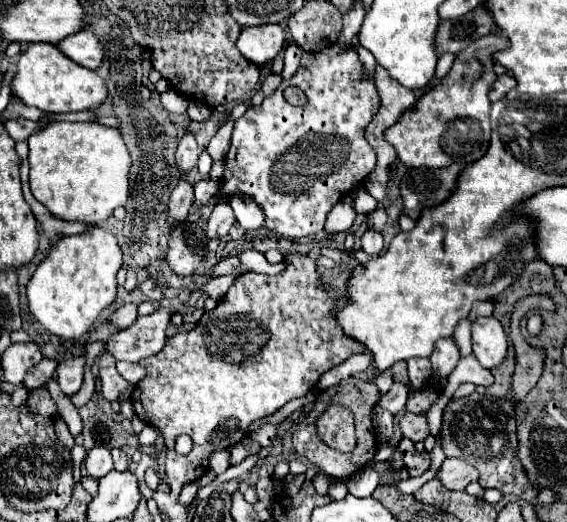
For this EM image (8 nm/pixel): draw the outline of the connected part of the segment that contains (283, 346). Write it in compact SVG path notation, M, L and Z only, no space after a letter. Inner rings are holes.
M297 252L287 254L287 258L289 266L283 274L267 276L247 272L237 276L227 294L217 302L217 308L205 312L193 330L167 338L159 354L139 360L147 374L135 386L131 402L135 414L143 422L155 426L165 438L165 476L173 494L179 494L185 484L197 482L205 474L203 470L207 470L207 458L213 452L235 446L251 422L271 416L293 398L305 396L317 384L321 374L339 366L349 356L365 352L365 348L357 340L345 336L335 322L335 310L345 306L345 298L335 298L331 292L317 286L319 274L315 270L315 260ZM179 434L189 434L193 438L193 450L187 458L177 456L173 450L173 442Z

